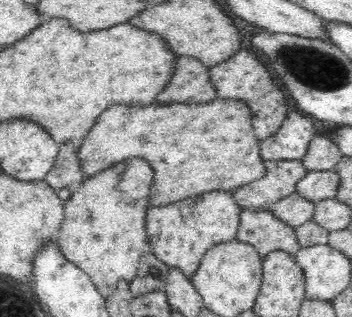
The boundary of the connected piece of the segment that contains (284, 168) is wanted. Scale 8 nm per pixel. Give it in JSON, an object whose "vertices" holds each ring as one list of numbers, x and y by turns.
{"vertices":[[301,159,263,162,266,173,260,179,231,191,242,209,268,210,273,203,296,192,296,183,307,172]]}

